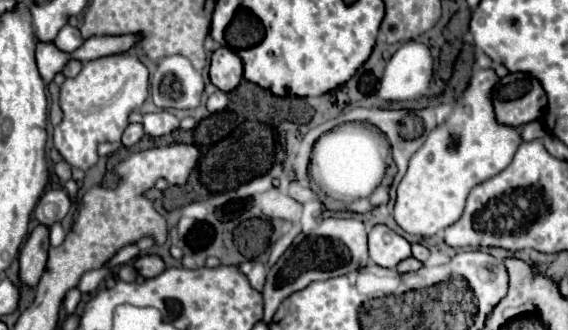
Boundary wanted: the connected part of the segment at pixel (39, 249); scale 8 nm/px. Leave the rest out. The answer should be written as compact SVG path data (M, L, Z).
M38 225L20 249L20 279L26 285L38 285L50 249L50 233L46 225Z

